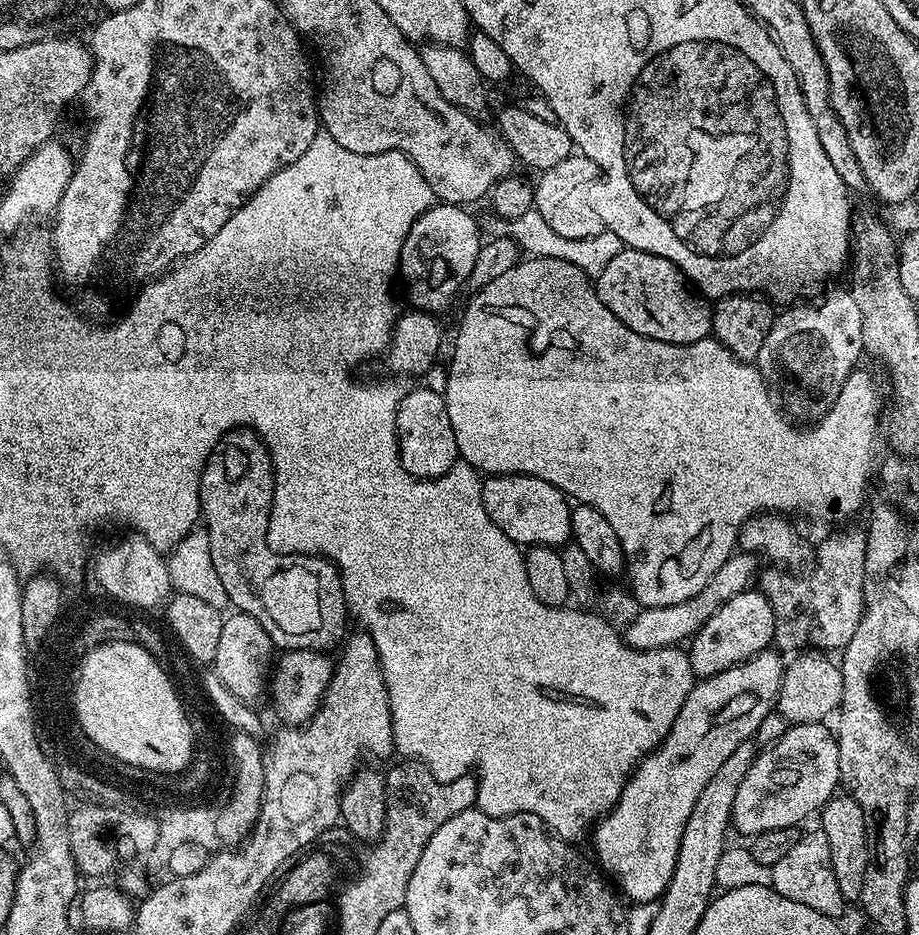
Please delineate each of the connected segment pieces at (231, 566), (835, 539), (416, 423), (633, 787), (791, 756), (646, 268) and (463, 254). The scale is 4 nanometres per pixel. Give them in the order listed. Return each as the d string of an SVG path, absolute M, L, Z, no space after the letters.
M233 430L227 436L222 437L217 442L212 453L208 455L208 460L204 464L204 469L200 475L200 510L202 513L202 524L209 536L210 556L213 559L214 568L218 572L219 581L228 595L228 603L236 612L244 612L252 615L254 619L262 624L266 634L272 639L273 645L277 649L287 650L290 648L314 648L317 650L332 650L332 647L339 645L345 639L344 619L349 619L350 613L348 603L344 600L344 587L340 577L340 569L331 560L323 558L317 559L316 572L311 572L313 561L307 556L284 556L281 552L276 552L268 545L268 527L270 526L270 514L272 513L272 499L276 489L276 479L272 469L272 459L268 453L267 446L261 442L259 436L251 430Z
M863 531L836 532L826 537L820 548L818 544L818 559L807 574L797 574L783 566L768 566L765 572L763 569L759 573L758 591L774 610L774 644L781 653L812 650L815 644L820 650L843 650L850 638L854 638L854 630L858 630L858 622L864 614L864 559L867 549L868 538Z
M416 388L405 391L400 399L396 415L396 430L399 438L400 461L412 477L431 480L440 477L459 461L457 439L450 423L449 411L441 391Z
M765 650L744 664L735 664L730 670L722 670L722 674L693 683L664 741L636 765L616 805L595 825L595 859L598 864L600 859L599 867L614 884L616 879L615 887L632 902L653 903L670 882L682 830L686 830L686 818L690 818L698 794L706 790L706 782L714 778L718 766L742 742L753 739L762 720L774 711L786 667L780 659L779 651Z
M823 723L794 724L780 741L772 747L765 747L753 760L746 778L742 778L742 786L738 786L738 794L734 794L731 827L736 828L745 838L756 836L766 830L794 828L803 825L808 815L819 813L820 809L832 799L840 784L838 770L838 746L835 735L824 729Z
M625 246L606 266L606 270L595 277L594 287L598 298L602 298L605 306L623 324L646 338L671 344L693 344L709 339L713 309L703 304L705 301L666 258Z
M433 203L410 226L406 242L400 251L399 275L404 275L404 284L408 287L408 300L413 309L421 312L441 314L456 300L463 284L472 278L474 258L482 243L480 228L467 207L459 204Z

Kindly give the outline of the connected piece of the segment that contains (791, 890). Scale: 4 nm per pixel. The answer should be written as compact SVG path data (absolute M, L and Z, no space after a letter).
M805 831L794 847L783 856L772 870L770 887L786 898L794 898L794 902L802 902L802 906L810 906L810 910L818 910L818 914L826 914L840 918L846 907L842 890L838 890L838 878L834 878L834 866L830 858L830 842L826 842L823 832Z

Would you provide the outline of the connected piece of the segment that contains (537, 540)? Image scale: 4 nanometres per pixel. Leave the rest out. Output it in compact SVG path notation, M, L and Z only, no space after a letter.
M510 474L488 476L482 486L482 502L494 522L512 541L521 546L567 545L572 539L572 509L569 497L542 478Z

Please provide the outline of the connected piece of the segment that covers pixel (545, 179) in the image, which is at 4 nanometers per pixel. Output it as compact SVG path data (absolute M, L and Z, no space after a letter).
M579 154L570 155L566 162L558 162L558 166L550 166L550 170L539 173L538 179L534 184L534 210L546 218L546 226L550 226L554 234L562 234L562 238L590 238L605 232L602 218L598 218L598 210L592 205L598 184L598 169L593 160Z

